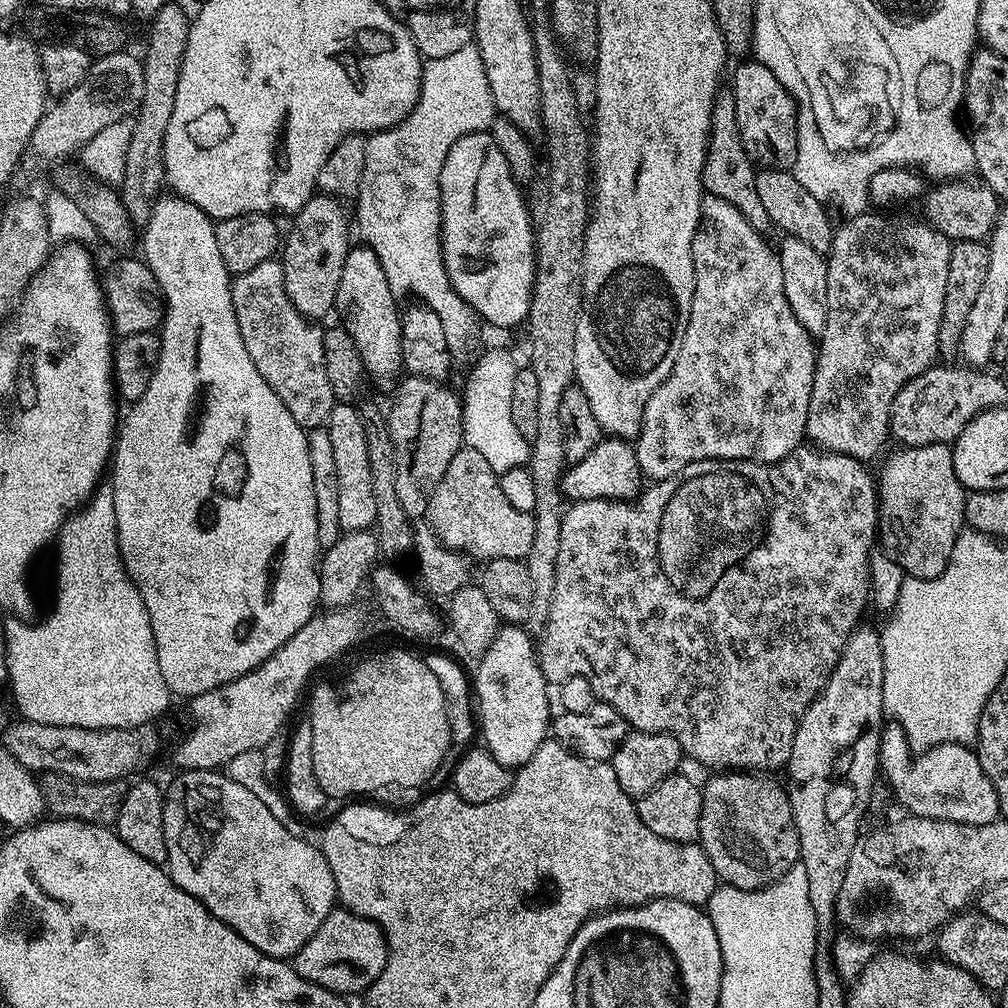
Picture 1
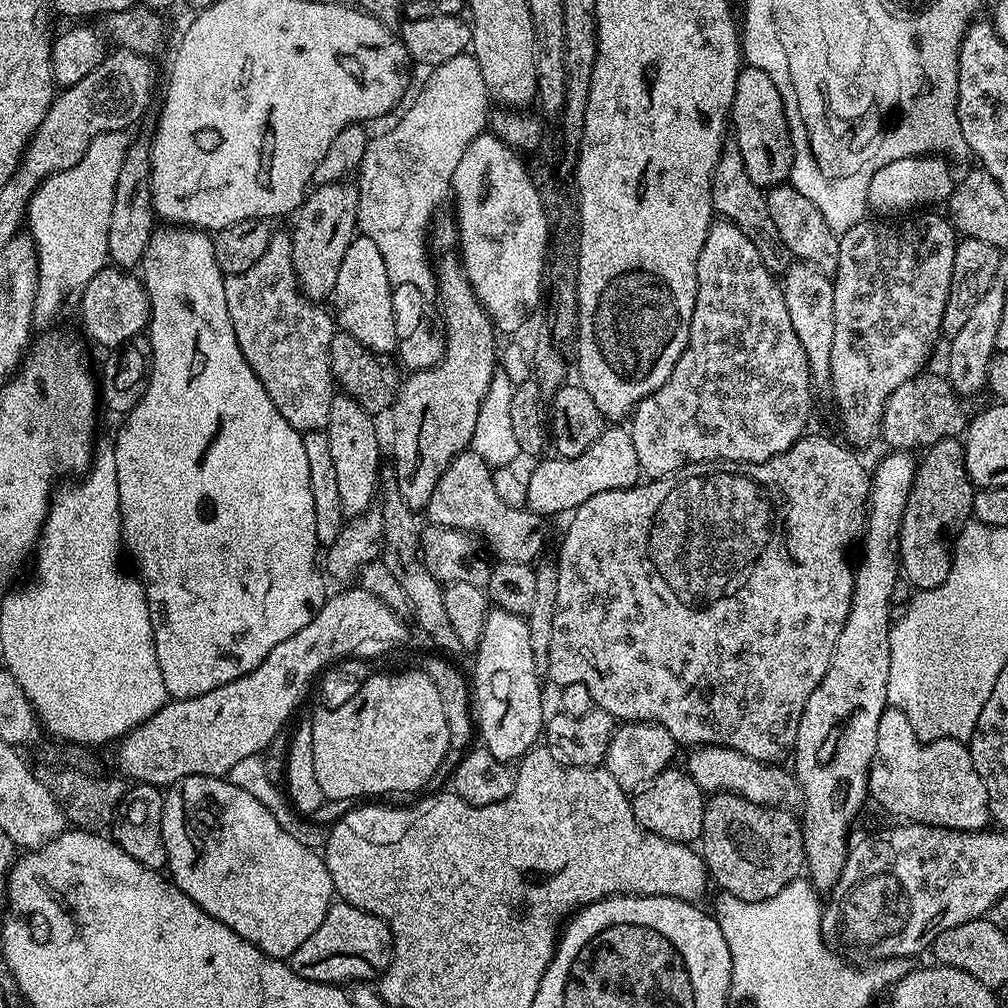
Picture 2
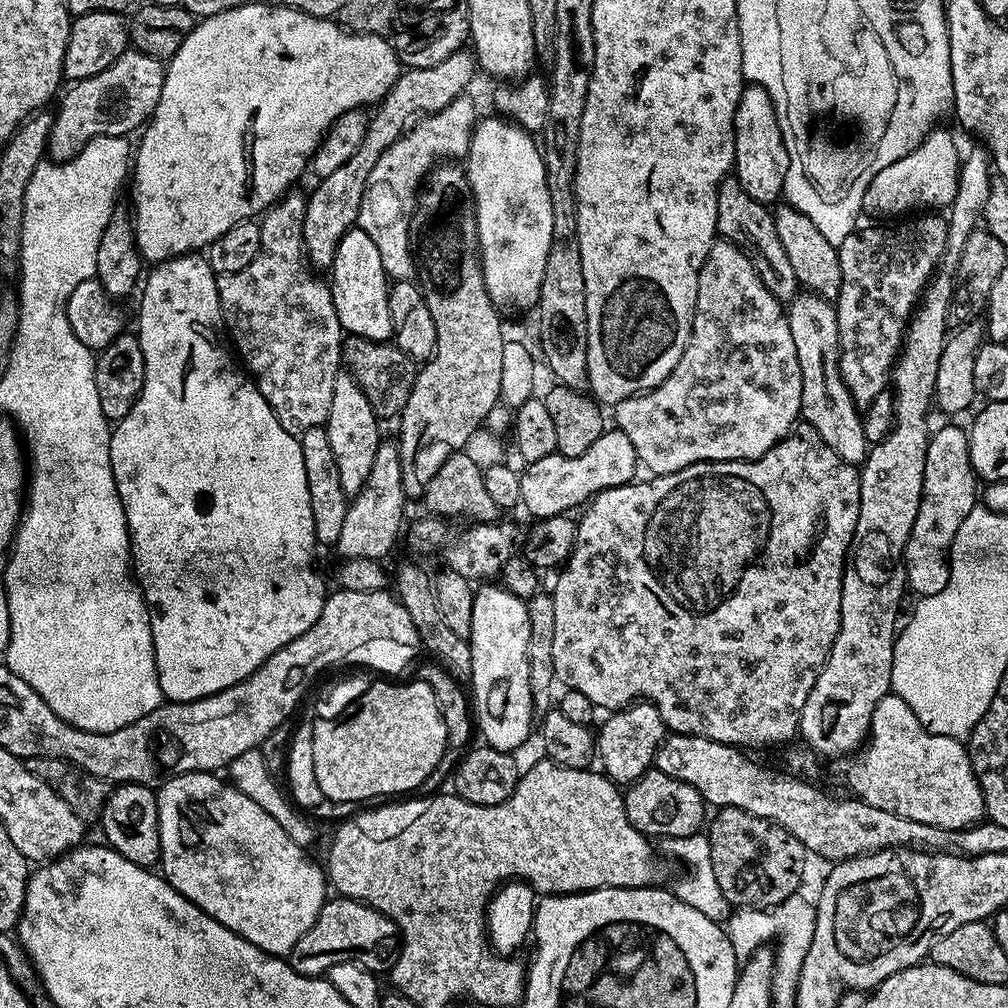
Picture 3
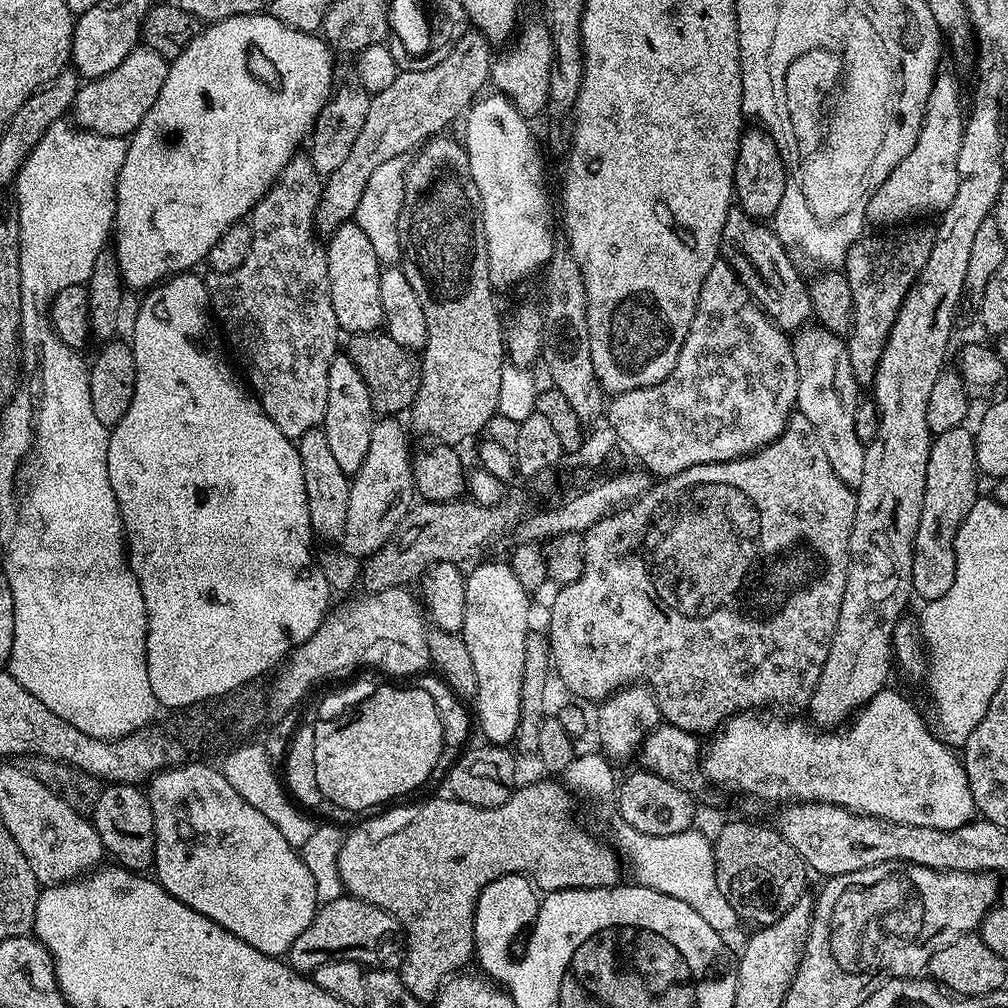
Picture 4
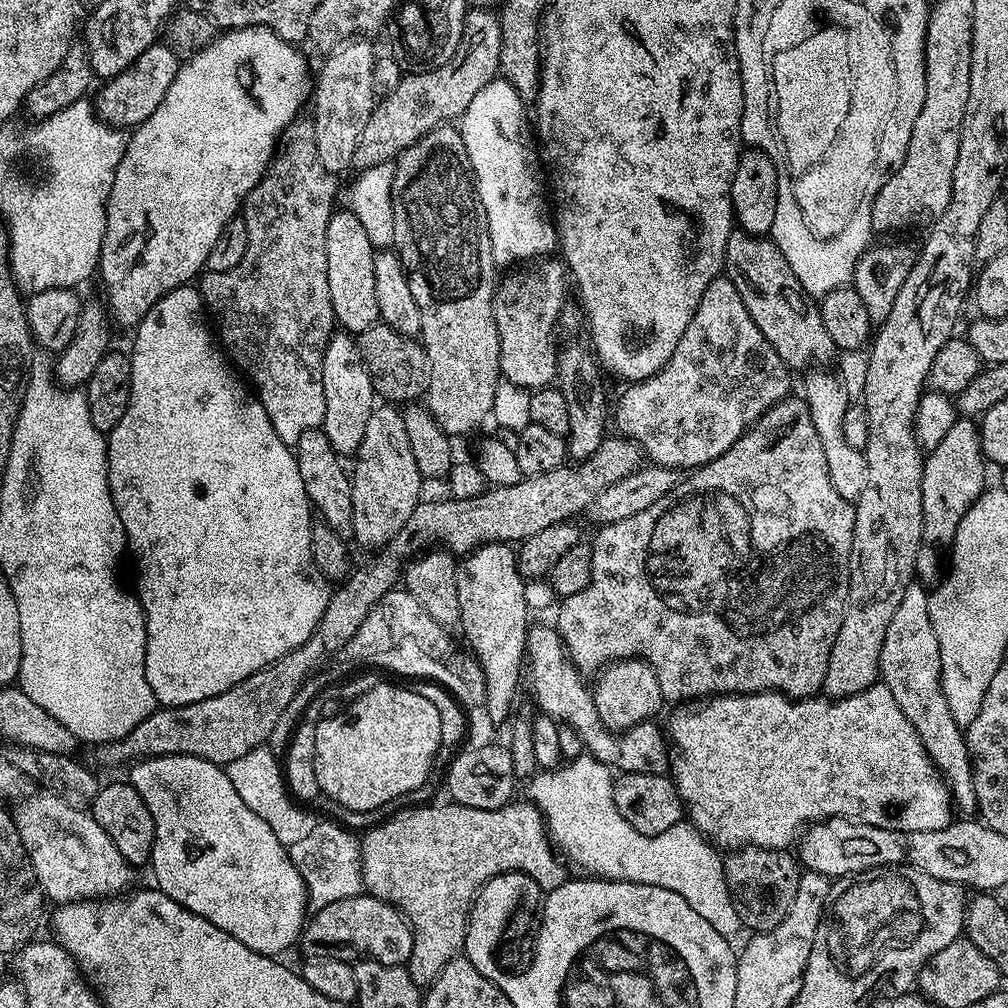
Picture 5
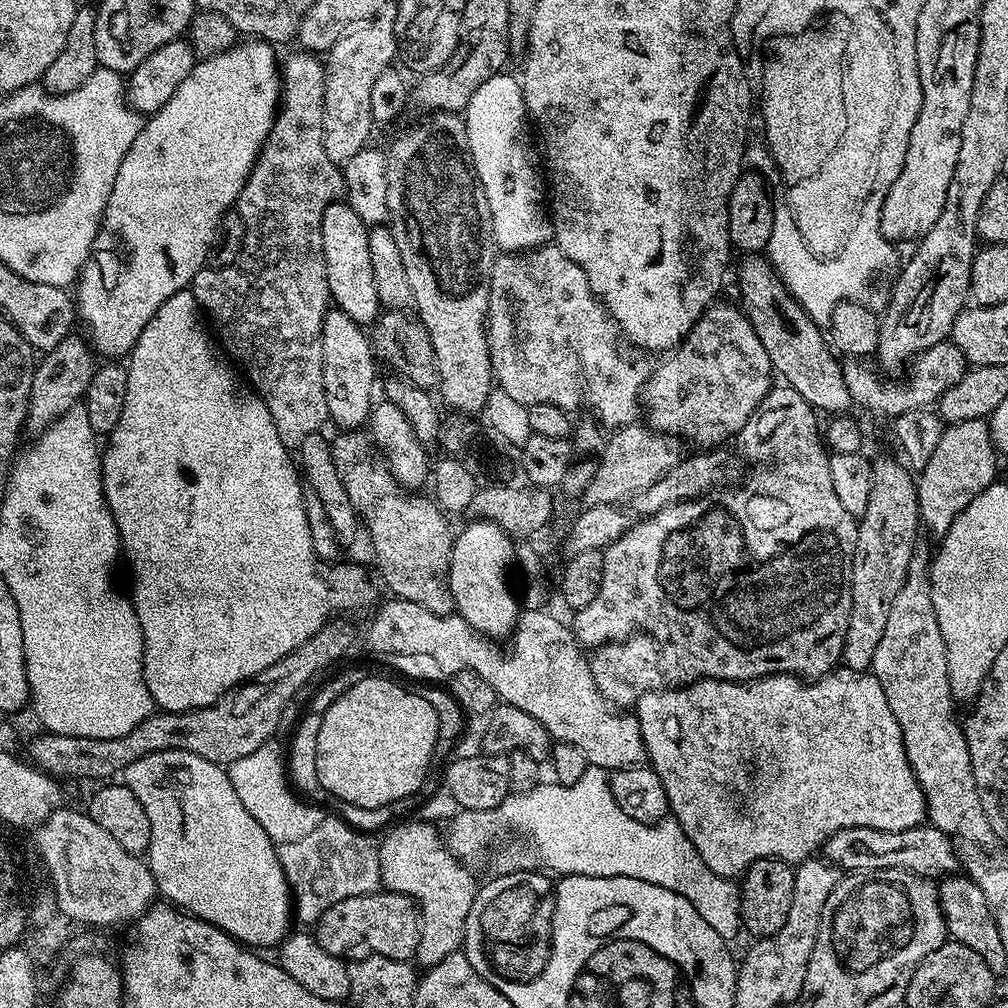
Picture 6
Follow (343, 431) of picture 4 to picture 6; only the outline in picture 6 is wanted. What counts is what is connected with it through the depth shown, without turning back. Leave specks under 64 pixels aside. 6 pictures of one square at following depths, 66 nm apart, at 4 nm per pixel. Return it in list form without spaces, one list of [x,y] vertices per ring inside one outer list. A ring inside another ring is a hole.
[[[332,306],[324,314],[324,325],[322,326],[320,341],[322,342],[322,362],[318,366],[318,380],[322,385],[322,396],[324,392],[324,404],[328,407],[333,422],[337,424],[337,429],[359,429],[371,416],[374,407],[372,383],[376,380],[378,360],[374,355],[369,333],[361,325],[356,324],[354,318],[350,318],[350,314],[346,314],[340,308]]]

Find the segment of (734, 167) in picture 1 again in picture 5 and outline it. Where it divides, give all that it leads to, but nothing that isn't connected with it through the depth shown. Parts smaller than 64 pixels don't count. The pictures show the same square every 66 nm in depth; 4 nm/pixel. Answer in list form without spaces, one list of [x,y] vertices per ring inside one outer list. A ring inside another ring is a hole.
[[[733,230],[726,242],[724,258],[728,279],[734,282],[738,294],[742,294],[742,302],[750,318],[754,318],[754,326],[762,330],[766,342],[774,346],[778,358],[782,358],[782,362],[792,370],[831,365],[828,363],[832,355],[837,355],[838,349],[834,342],[830,342],[826,326],[822,326],[819,303],[805,292],[802,282],[794,278],[790,262],[782,258],[782,250],[778,250],[774,241]]]

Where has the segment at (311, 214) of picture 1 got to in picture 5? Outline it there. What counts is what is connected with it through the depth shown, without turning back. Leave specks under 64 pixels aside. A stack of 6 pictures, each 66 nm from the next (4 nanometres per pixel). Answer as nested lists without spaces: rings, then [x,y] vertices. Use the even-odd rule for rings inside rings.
[[[472,8],[464,20],[464,33],[458,42],[458,50],[442,66],[431,68],[429,72],[414,72],[401,75],[398,86],[393,92],[387,93],[377,103],[370,114],[370,122],[366,122],[366,130],[362,130],[362,138],[358,140],[358,150],[354,150],[354,161],[361,169],[373,168],[379,164],[395,161],[418,138],[422,138],[430,130],[459,121],[464,115],[466,106],[474,102],[478,90],[491,80],[497,79],[500,70],[500,55],[502,54],[502,30],[500,18],[495,11],[486,8]]]

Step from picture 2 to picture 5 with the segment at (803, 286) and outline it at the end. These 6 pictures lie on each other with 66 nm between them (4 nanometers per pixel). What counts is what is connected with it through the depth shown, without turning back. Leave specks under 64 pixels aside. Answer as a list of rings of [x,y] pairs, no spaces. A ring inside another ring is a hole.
[[[812,370],[804,380],[802,399],[808,403],[810,418],[814,418],[814,430],[818,430],[818,438],[822,442],[822,450],[826,454],[826,470],[830,470],[830,482],[834,482],[834,490],[842,494],[842,498],[855,501],[866,486],[866,458],[863,451],[855,449],[846,442],[843,434],[843,418],[850,405],[848,392],[840,385],[840,380],[832,370]]]

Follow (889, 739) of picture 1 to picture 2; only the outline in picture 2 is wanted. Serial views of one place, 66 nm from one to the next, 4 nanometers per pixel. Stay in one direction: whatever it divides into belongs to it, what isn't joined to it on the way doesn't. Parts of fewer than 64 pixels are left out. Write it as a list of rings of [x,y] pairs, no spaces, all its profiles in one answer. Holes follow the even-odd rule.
[[[891,706],[885,708],[882,722],[878,722],[878,746],[872,769],[868,772],[868,794],[888,812],[900,812],[904,822],[923,822],[939,828],[957,828],[959,832],[979,832],[992,820],[990,802],[978,770],[974,770],[968,744],[958,740],[918,740],[906,722],[906,714]]]

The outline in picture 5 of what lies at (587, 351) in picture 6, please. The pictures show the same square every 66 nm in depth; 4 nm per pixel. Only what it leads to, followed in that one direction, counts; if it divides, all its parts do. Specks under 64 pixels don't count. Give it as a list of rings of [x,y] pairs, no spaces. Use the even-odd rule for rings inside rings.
[[[540,258],[521,272],[501,279],[492,294],[492,309],[498,326],[500,375],[519,388],[547,388],[556,380],[556,320],[569,299],[570,276],[556,258]]]

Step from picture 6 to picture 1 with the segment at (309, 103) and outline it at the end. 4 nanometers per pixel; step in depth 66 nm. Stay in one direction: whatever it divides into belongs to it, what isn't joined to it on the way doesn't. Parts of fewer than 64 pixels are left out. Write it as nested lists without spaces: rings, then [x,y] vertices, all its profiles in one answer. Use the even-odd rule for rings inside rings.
[[[273,258],[258,262],[254,270],[239,273],[232,281],[232,305],[242,342],[246,342],[258,374],[266,378],[270,390],[274,390],[286,410],[294,414],[294,422],[307,425],[308,396],[316,392],[318,366],[324,362],[324,328],[298,314],[290,298],[286,298],[283,263]]]

